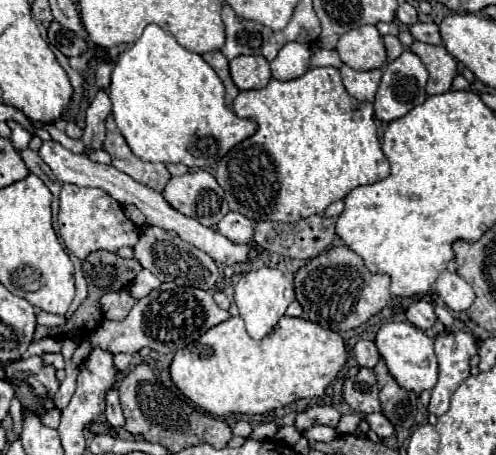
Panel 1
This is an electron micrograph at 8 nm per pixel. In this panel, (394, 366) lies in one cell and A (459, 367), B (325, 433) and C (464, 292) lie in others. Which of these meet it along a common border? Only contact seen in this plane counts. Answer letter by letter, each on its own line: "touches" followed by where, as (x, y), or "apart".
A: touches (436, 361)
B: apart
C: apart

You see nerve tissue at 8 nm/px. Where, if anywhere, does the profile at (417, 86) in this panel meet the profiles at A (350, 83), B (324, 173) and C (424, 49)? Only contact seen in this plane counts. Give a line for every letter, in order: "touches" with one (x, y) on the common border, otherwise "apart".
A: touches (379, 85)
B: touches (373, 111)
C: touches (425, 68)

